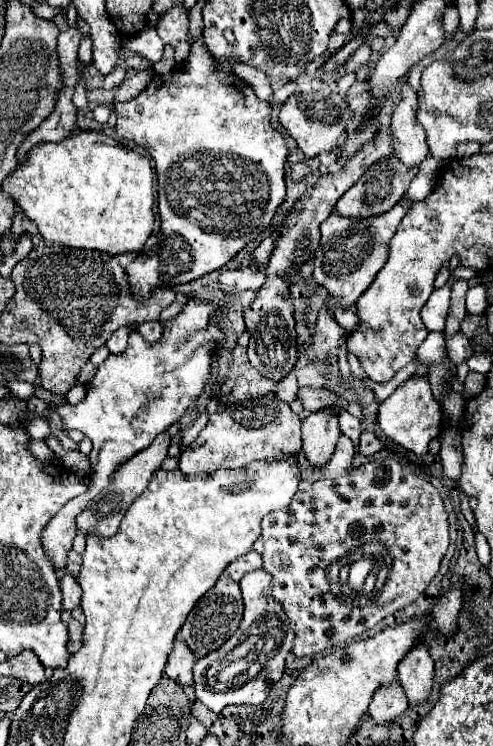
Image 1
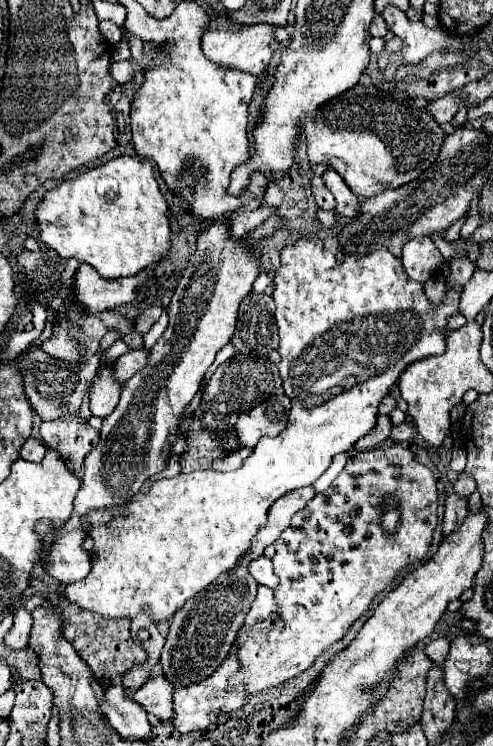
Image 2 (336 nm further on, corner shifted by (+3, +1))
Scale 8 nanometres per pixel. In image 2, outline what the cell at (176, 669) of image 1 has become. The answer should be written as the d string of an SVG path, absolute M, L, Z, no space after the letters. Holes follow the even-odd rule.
M154 676L148 678L146 684L142 684L142 688L136 690L134 700L152 716L152 720L170 720L174 710L174 686L170 686L170 682L166 682L166 678L162 676Z

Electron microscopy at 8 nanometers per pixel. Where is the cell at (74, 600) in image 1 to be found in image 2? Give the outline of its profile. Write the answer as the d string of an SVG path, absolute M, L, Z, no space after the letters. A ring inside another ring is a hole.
M82 530L60 532L50 546L50 560L48 574L58 580L58 584L66 586L76 580L86 578L90 572L90 554L82 548L86 534Z

